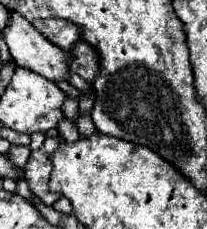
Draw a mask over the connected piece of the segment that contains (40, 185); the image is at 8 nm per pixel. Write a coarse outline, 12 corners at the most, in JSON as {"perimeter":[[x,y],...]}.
{"perimeter":[[61,137],[31,151],[25,179],[31,191],[53,205],[61,193],[49,191],[51,153]]}

